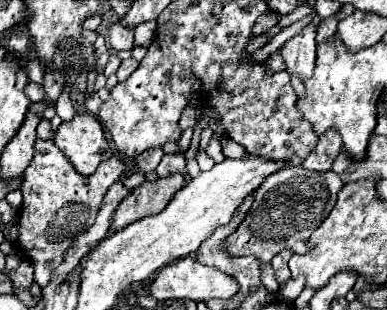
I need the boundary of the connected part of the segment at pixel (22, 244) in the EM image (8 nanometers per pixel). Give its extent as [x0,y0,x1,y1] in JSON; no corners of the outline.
[17,141,125,287]

